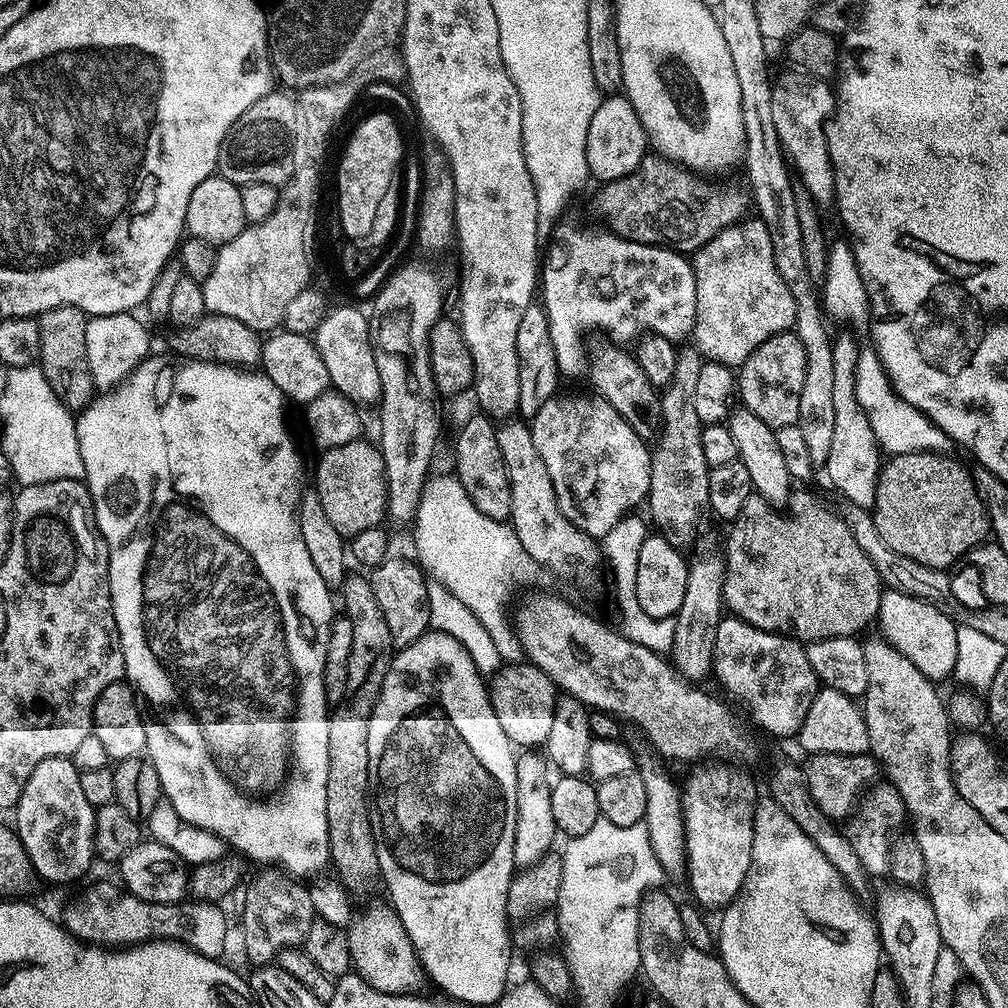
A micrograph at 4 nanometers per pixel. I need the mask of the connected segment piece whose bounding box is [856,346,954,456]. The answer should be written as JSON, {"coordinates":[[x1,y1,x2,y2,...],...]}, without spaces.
{"coordinates":[[861,347,858,354,856,397,866,418,870,418,874,436,885,453,901,456,907,452,948,454,953,451,954,445,951,438,929,416,924,416,897,392,875,347]]}

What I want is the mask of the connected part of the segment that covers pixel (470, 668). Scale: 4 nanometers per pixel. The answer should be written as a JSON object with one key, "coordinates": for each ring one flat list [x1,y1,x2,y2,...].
{"coordinates":[[429,630,424,635,418,637,413,644,408,644,404,648,399,649,393,655,392,665,386,674,386,682,382,682,382,690,378,702,372,711,370,718,370,734,368,735,368,749,370,750,370,774,368,775,368,786,370,789,371,803,368,805,370,810,370,822,372,823,372,833,374,834,374,842,378,850,378,866,380,867,380,874,382,877,383,887,388,887,388,896,390,907,392,911,398,914,398,918,402,922,402,926,406,930,406,934,410,938,410,942,414,946,414,950,420,959,420,965,424,968,424,975,429,981,433,980,438,987,441,988,445,997,461,1000,466,1002,469,1006,476,1006,476,1004,488,1004,488,1006,495,1005,496,1001,504,995,506,991,506,983,504,979,508,976,508,967,512,964,512,944,508,941,508,928,510,929,510,921,506,914,506,898,510,890,510,882,514,875,516,863,514,862,514,826,516,825,516,757,517,753,514,751,514,745,510,738,506,738,506,730,502,730,501,724,498,722,498,714,494,714,494,706,492,705,492,697,490,695,489,687,486,685,485,679,477,671,475,665,471,661,467,650,465,650,460,642,455,641,454,638,448,634,435,632]]}

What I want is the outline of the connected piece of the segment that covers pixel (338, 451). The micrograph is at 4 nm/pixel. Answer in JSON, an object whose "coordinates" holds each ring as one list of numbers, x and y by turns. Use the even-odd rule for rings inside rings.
{"coordinates":[[361,438,348,442,344,446,334,446,319,453,320,461,316,464,316,481,314,487,318,499,322,501,322,507,326,515,330,517,330,523,334,530,345,538,354,534,362,534,362,530,379,528,385,523,387,513,387,478,386,466,383,464,383,454,375,443,367,444,367,439]]}

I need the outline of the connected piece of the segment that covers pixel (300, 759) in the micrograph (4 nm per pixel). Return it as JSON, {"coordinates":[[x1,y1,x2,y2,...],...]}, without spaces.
{"coordinates":[[146,359,136,367,119,388,101,395,104,396,101,400,100,397,93,399,92,403,83,409,80,415,76,416,76,433,84,463,83,483,87,484,88,493,92,495,92,505,96,511,96,528,108,547,108,581,110,582,114,618,120,631,120,645,124,655,124,675,127,683,132,685,138,693,139,699,146,705,146,715,144,716,146,756,147,759,151,760,154,770,158,770,158,782,163,799,174,806,174,810,186,823,218,837,227,847,229,844,230,847,237,848,237,850,232,850,239,853,241,857,247,858,249,861,251,861,250,859,257,860,260,864,268,864,264,866,275,866,287,873,289,877,302,878,300,876,312,876,315,872,322,871,324,867,327,869,330,864,328,827,326,826,326,778,330,778,330,726,328,725,330,705,326,698,324,671,326,670,326,642,330,638,330,626,334,619,334,611,332,612,333,589,322,578,322,574,318,574,318,569,314,566,314,561,306,550,306,542,302,542,302,530,298,526,296,507,300,505,300,493,302,491,300,479,304,476,304,464,300,461,300,452,296,449,295,438,288,433,288,420,284,417,286,397,268,376,254,373,250,370,239,370,225,364,211,364,205,360,188,360,176,365,171,364,168,360]]}

